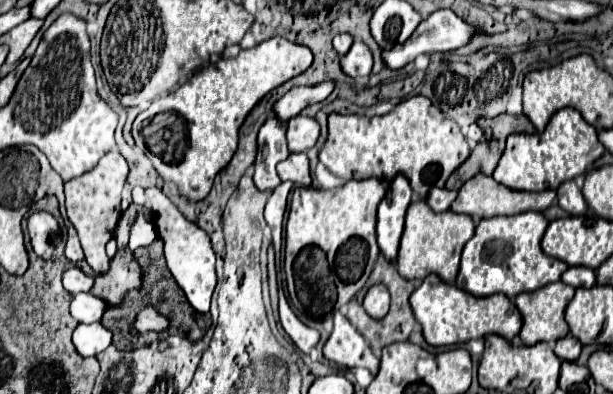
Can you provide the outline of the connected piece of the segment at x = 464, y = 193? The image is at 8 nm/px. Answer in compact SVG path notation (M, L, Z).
M476 174L474 178L470 178L468 182L462 184L462 188L458 190L456 200L452 202L450 210L456 214L468 214L476 220L482 218L492 218L492 216L512 216L512 214L520 214L520 212L544 212L556 198L554 190L544 190L544 192L518 192L518 190L510 190L498 182L492 180L492 176L486 174Z

